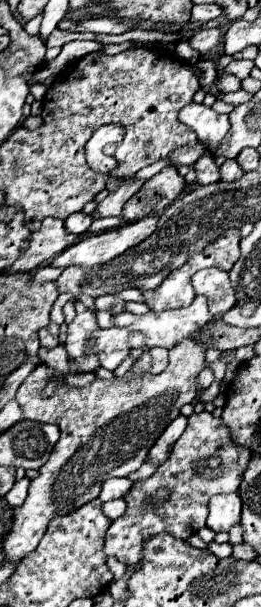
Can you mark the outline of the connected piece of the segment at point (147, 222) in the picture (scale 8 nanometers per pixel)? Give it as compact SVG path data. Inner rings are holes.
M147 216L137 222L119 226L115 230L107 230L101 234L89 234L83 240L71 244L59 256L55 256L49 262L49 266L53 268L65 268L65 266L93 268L93 266L105 264L113 260L115 256L123 254L125 250L137 246L149 234L153 234L157 220L159 220L157 216Z

